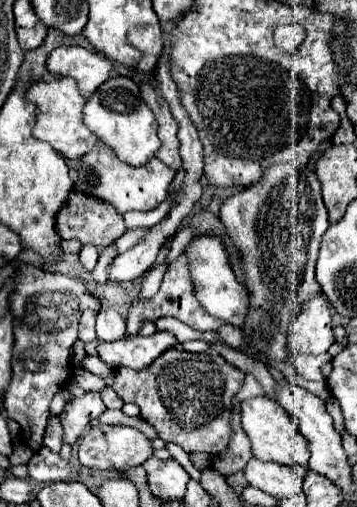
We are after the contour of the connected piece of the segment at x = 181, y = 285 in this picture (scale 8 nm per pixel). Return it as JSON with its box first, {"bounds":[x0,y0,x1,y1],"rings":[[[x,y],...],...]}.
{"bounds":[125,254,225,336],"rings":[[[181,254],[177,260],[171,262],[171,266],[167,268],[165,272],[165,278],[161,282],[161,288],[159,292],[147,300],[147,298],[137,298],[131,308],[129,308],[129,314],[127,314],[127,330],[125,334],[127,336],[133,336],[141,330],[143,322],[155,322],[159,318],[165,318],[165,316],[173,316],[185,324],[189,324],[191,328],[199,330],[199,332],[207,332],[207,330],[219,330],[221,326],[225,326],[225,322],[221,318],[215,318],[211,314],[207,314],[203,310],[203,306],[199,304],[199,300],[195,298],[195,290],[193,290],[193,282],[191,282],[191,274],[189,274],[189,262],[187,262],[187,256]]]}

